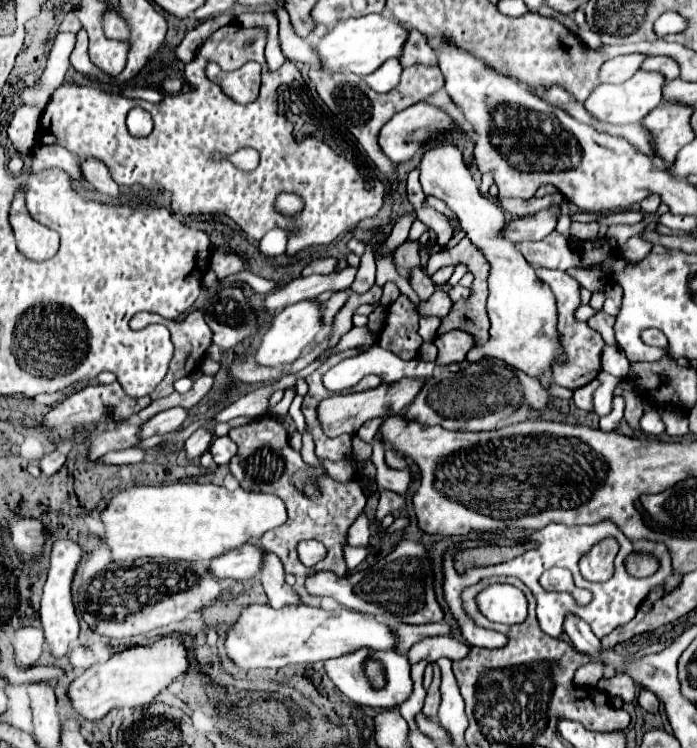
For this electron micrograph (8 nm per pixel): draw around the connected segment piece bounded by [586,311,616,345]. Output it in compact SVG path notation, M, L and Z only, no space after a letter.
M596 311L586 323L594 331L598 331L608 345L616 345L616 341L614 341L614 329L612 329L612 325L614 325L614 317L612 315L608 315L604 311Z

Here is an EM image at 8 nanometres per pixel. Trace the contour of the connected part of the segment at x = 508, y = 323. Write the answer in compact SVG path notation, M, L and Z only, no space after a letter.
M438 143L430 147L422 155L418 169L424 193L442 199L458 215L460 227L484 251L492 267L488 277L488 315L492 321L490 339L486 345L470 349L467 361L478 363L484 357L496 357L532 377L538 377L542 385L548 387L552 383L550 369L556 361L562 359L556 333L556 299L550 287L536 277L532 265L522 257L522 253L510 241L500 237L498 231L506 225L504 211L496 205L494 199L488 199L478 191L476 181L462 161L462 153L454 143Z

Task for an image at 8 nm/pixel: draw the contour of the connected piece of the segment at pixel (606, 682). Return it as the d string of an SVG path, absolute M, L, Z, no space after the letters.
M612 675L612 677L602 677L602 681L596 685L600 691L608 695L618 695L622 697L624 703L632 703L636 695L636 685L628 675Z

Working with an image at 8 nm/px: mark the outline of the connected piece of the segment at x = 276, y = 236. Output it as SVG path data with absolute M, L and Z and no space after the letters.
M274 227L274 229L270 229L270 231L258 241L258 251L260 251L264 257L284 255L288 237L290 237L290 231L280 229L280 227Z

